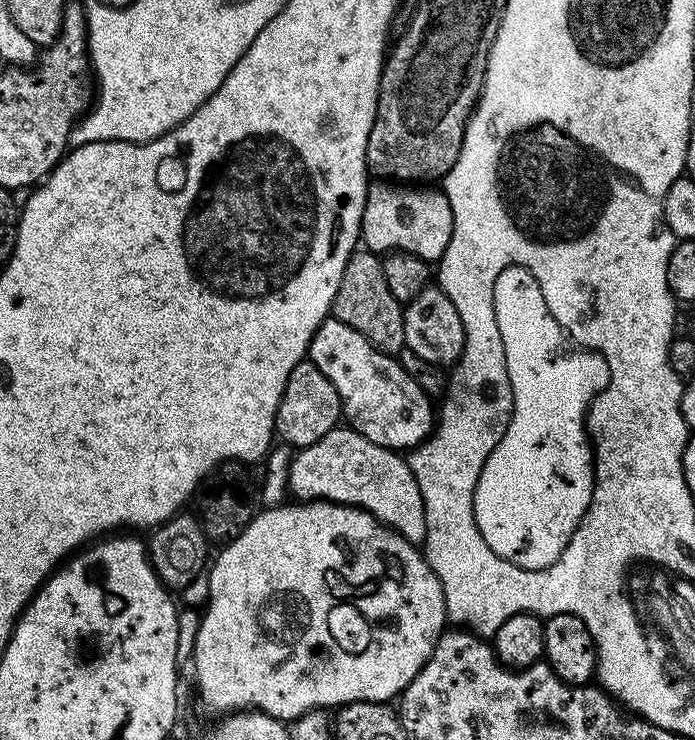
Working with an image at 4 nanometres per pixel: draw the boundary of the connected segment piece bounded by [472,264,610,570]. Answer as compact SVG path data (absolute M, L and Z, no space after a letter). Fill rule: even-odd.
M517 264L506 266L498 278L494 278L494 318L498 318L498 334L502 338L502 350L506 354L506 374L510 378L510 390L512 391L512 420L506 426L498 446L486 458L482 466L482 474L478 474L476 489L472 495L472 509L474 510L474 522L482 534L484 544L498 554L507 564L518 566L522 570L542 570L554 562L566 550L574 530L579 526L581 518L588 513L588 507L592 501L592 491L596 489L596 469L594 467L594 445L590 439L590 429L586 423L588 409L592 407L592 401L596 395L608 385L610 370L606 362L597 352L591 348L585 348L576 343L565 332L564 327L554 318L550 306L546 306L546 298L530 270L526 270Z

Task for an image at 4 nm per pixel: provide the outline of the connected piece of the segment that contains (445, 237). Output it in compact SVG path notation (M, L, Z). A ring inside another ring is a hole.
M388 182L368 185L368 201L362 214L362 240L377 254L409 252L429 262L439 261L450 246L454 218L452 207L443 191L415 192L412 186L393 186Z

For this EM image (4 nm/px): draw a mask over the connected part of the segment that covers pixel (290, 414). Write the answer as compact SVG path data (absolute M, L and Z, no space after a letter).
M305 358L290 370L290 378L286 378L286 386L282 390L282 398L278 402L276 411L275 435L280 436L285 445L299 450L314 445L320 438L326 437L341 423L342 409L338 390L334 390L334 385L318 366L314 366L312 361Z

